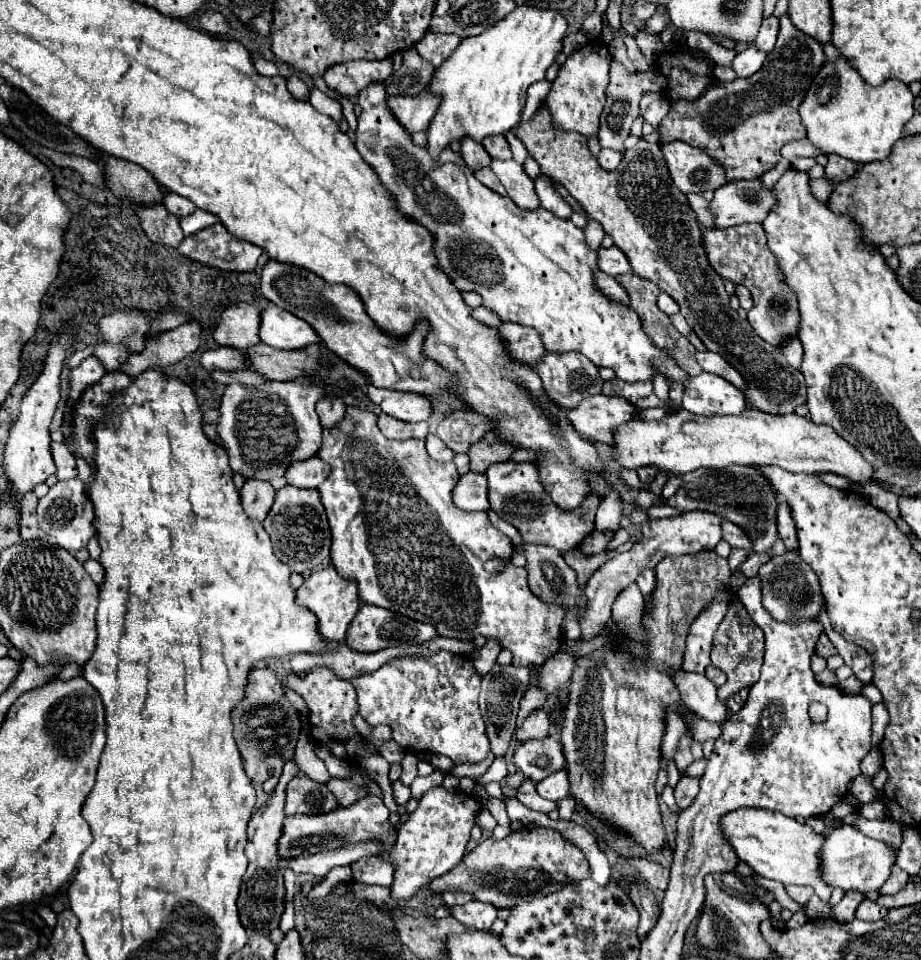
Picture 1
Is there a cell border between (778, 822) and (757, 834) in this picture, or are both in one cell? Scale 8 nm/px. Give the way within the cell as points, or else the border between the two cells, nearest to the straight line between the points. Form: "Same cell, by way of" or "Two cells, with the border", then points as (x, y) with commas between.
Same cell, by way of (760, 824)

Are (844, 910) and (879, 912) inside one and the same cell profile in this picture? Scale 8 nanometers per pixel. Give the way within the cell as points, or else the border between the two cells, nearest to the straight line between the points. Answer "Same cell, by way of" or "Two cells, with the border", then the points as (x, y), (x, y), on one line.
Two cells, with the border (856, 918), (855, 911), (857, 911), (859, 903), (861, 903), (861, 901), (863, 901), (863, 899), (866, 898)

